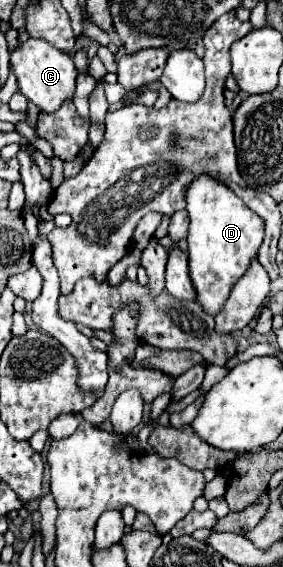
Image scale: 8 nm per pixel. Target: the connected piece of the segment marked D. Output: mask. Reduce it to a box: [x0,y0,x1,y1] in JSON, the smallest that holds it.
[187,176,263,316]

